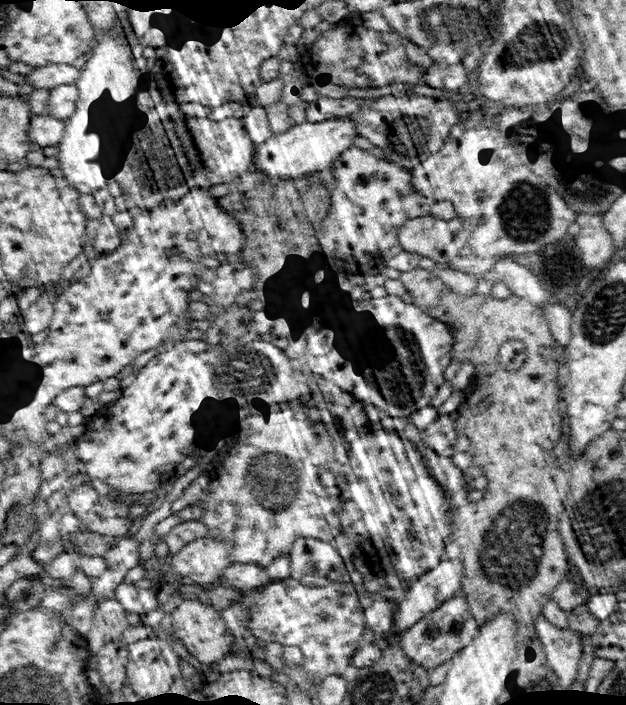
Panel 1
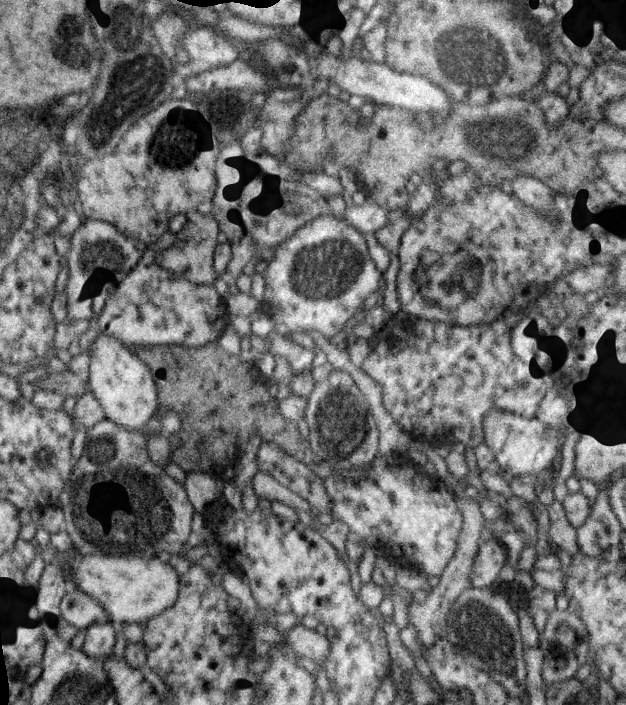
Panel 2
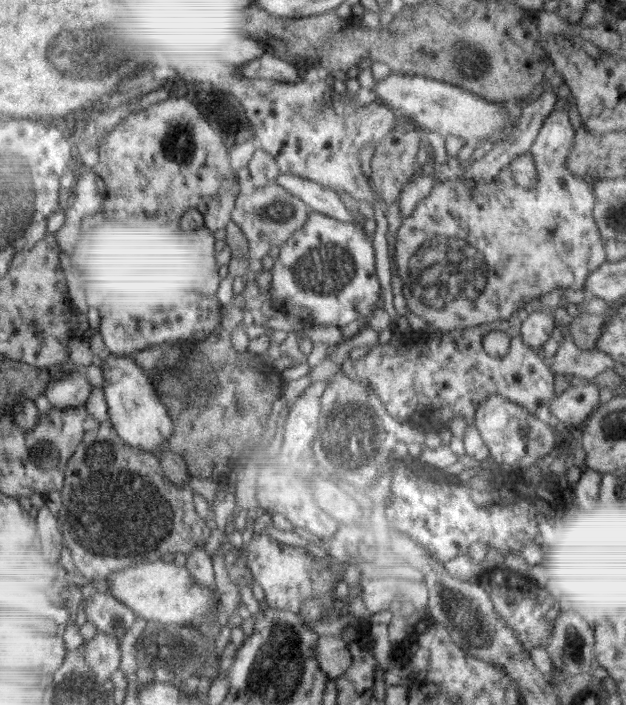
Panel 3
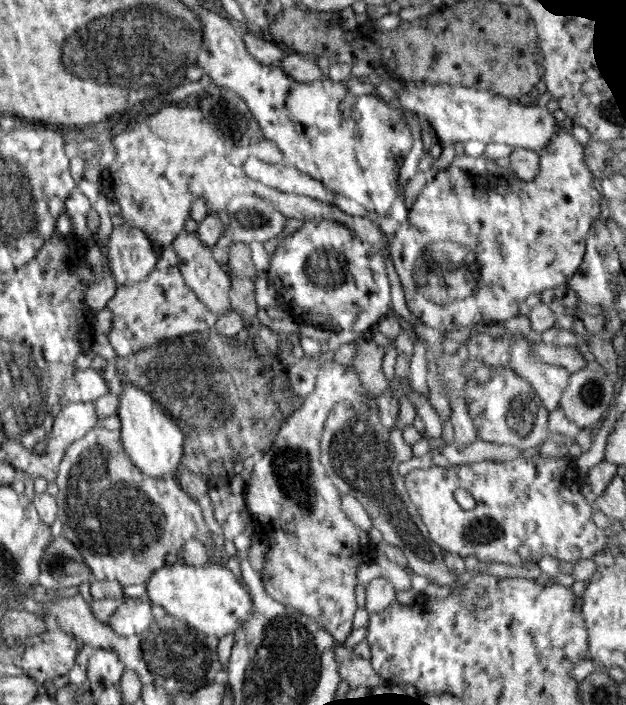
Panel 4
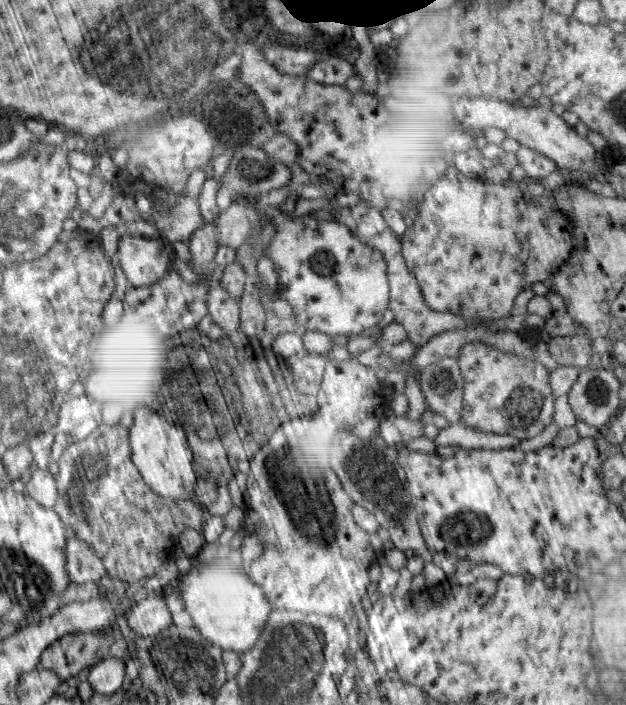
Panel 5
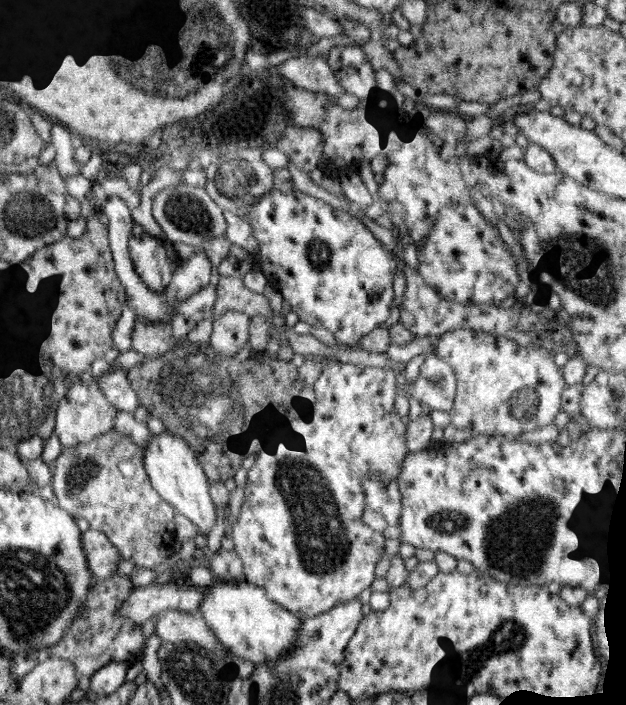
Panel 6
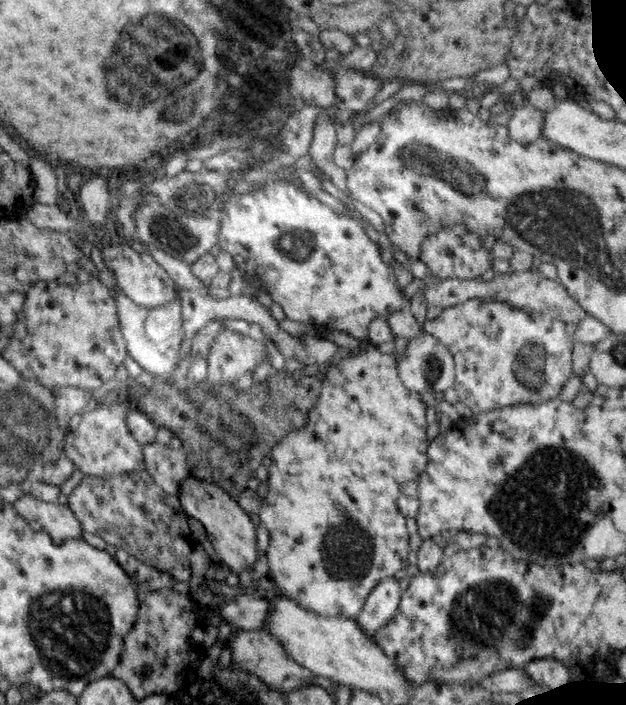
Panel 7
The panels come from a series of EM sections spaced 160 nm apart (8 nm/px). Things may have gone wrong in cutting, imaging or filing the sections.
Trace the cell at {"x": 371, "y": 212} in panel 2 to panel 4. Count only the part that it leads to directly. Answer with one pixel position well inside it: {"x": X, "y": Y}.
{"x": 284, "y": 178}

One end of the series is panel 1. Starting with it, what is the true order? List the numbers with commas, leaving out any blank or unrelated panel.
1, 2, 3, 4, 5, 6, 7

